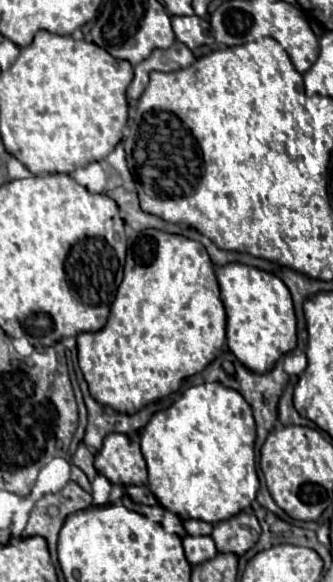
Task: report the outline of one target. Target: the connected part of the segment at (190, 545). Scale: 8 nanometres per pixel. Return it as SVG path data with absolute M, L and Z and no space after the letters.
M185 536L183 548L185 548L185 556L189 564L193 566L217 556L217 546L211 536Z

